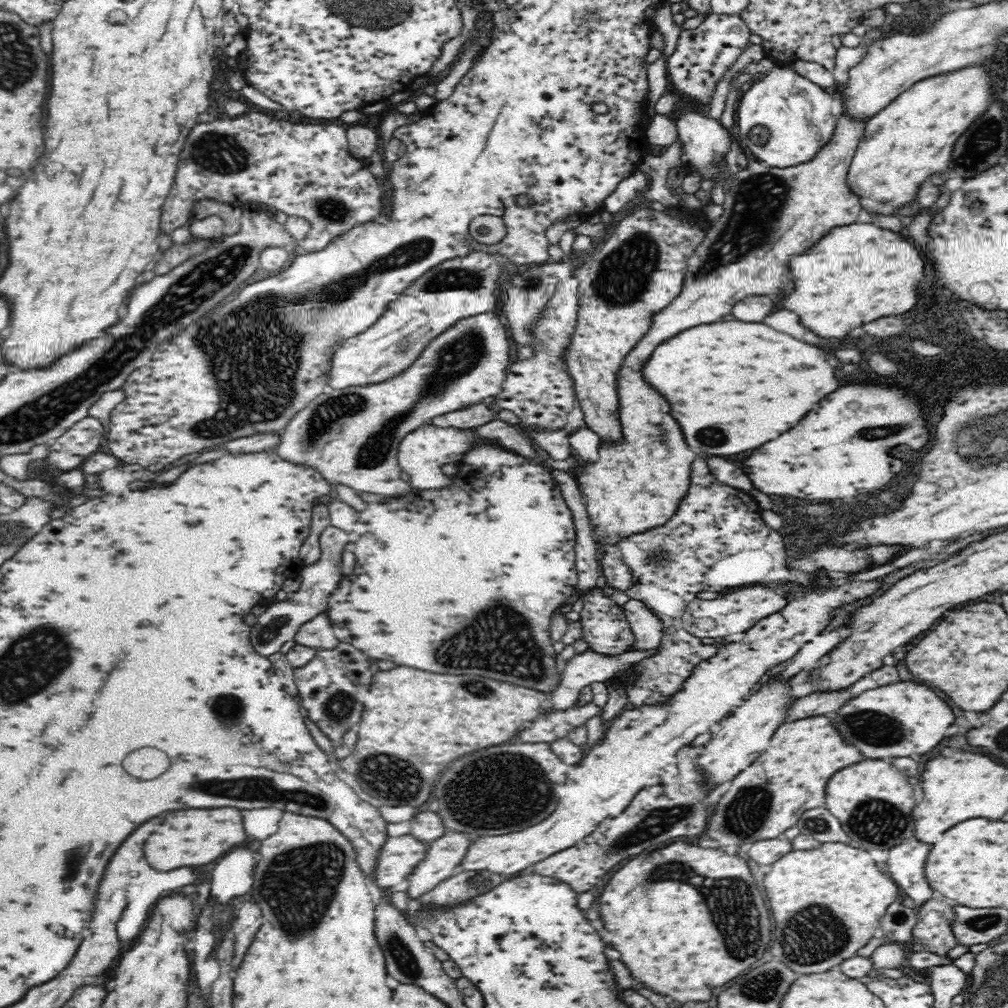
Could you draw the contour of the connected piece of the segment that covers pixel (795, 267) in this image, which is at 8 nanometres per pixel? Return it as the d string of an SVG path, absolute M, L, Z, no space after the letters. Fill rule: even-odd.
M853 223L832 228L806 254L794 256L794 260L790 260L788 266L792 268L796 282L794 292L786 294L786 302L780 302L782 308L796 312L800 316L802 326L814 332L816 336L840 340L846 338L852 328L860 328L870 320L912 310L918 300L916 284L924 278L924 258L918 248L912 246L913 241L902 238L902 234L904 233L884 230L874 224Z

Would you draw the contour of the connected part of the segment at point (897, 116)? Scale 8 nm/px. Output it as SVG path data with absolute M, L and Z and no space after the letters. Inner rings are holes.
M988 63L969 65L954 72L942 72L918 80L870 119L848 171L850 188L860 197L866 212L897 214L902 206L916 200L916 188L920 184L929 180L930 175L944 172L948 168L958 138L991 106L992 80L986 66Z

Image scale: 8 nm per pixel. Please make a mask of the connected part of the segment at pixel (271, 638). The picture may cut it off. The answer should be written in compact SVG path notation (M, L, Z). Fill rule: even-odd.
M330 525L319 538L321 554L314 564L305 565L299 574L302 585L300 589L289 595L286 602L275 601L266 603L265 612L258 617L256 624L252 626L251 644L258 650L261 656L270 656L280 651L284 642L295 639L297 631L302 624L316 618L320 612L325 612L328 607L328 599L339 588L345 575L342 573L342 550L338 547L345 547L349 542L348 534L336 526Z

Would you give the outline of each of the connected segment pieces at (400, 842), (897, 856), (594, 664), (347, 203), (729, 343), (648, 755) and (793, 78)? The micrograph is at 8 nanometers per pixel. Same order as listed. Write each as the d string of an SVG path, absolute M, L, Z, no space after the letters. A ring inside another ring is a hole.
M411 833L388 837L377 860L373 884L377 889L388 888L389 892L407 891L409 876L426 858L428 846Z
M912 838L906 844L890 848L886 872L900 889L902 896L908 896L921 907L934 896L925 875L925 864L930 852L928 844Z
M589 646L579 653L575 653L568 662L566 662L564 670L561 672L561 681L558 686L553 690L552 696L554 696L554 702L552 702L553 708L556 710L572 709L575 703L578 701L581 690L592 682L608 682L610 679L616 679L630 668L630 666L648 658L650 654L654 654L652 651L631 651L618 654L602 654L596 652Z
M252 112L250 114L240 115L227 120L214 120L214 122L196 124L190 134L187 136L184 149L181 153L180 163L177 166L175 179L172 188L166 198L166 202L162 207L161 222L159 225L159 233L172 236L178 228L188 226L193 220L193 210L196 201L202 199L212 199L222 204L230 204L241 209L252 208L252 211L263 209L266 212L282 212L286 215L297 216L306 219L310 224L310 231L303 238L304 242L300 246L304 246L304 250L308 252L316 252L326 248L332 241L338 237L345 235L348 231L353 231L356 226L366 223L388 222L384 216L384 204L382 204L382 186L378 183L378 178L370 171L369 161L352 157L349 152L349 142L347 139L346 128L338 126L338 124L294 124L288 120L277 120L268 114L260 112Z
M740 320L700 324L664 340L654 350L654 356L648 358L642 372L644 380L670 402L670 414L682 426L690 450L712 456L732 456L762 446L780 432L796 426L816 402L838 390L834 368L826 362L820 348L798 342L766 324Z
M828 574L812 582L806 585L796 582L776 584L785 591L785 608L754 624L739 642L718 646L716 656L696 664L690 678L678 692L670 694L668 701L624 709L606 726L604 738L594 746L586 746L583 759L576 766L568 766L567 778L570 780L565 780L566 784L562 786L564 790L560 796L562 792L564 796L558 800L556 814L518 832L473 839L474 844L457 870L489 870L505 878L514 877L592 834L604 819L618 816L639 790L671 765L681 748L692 744L697 736L708 732L714 722L721 722L738 709L754 685L760 682L762 674L780 662L790 660L806 642L816 638L832 620L834 610L842 604L872 596L882 586L882 578L833 585Z
M789 65L775 66L765 78L752 81L748 92L742 93L736 112L736 147L747 153L750 150L752 158L756 156L755 160L774 168L788 168L815 160L820 148L830 142L837 129L832 101L828 91L798 74Z

